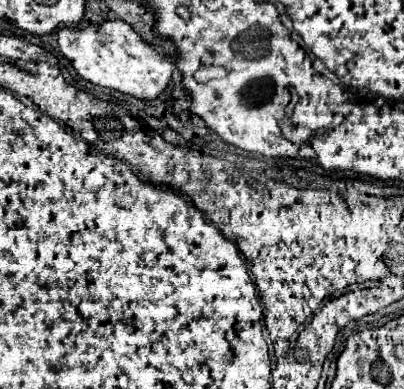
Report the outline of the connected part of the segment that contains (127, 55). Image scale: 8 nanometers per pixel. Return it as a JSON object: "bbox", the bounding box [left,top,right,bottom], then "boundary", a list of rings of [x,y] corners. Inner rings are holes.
{"bbox":[56,20,174,99],"boundary":[[[104,20],[85,29],[63,26],[56,32],[60,53],[70,59],[76,73],[100,87],[116,89],[140,99],[156,99],[170,81],[174,63],[162,47],[150,47],[124,21]]]}

